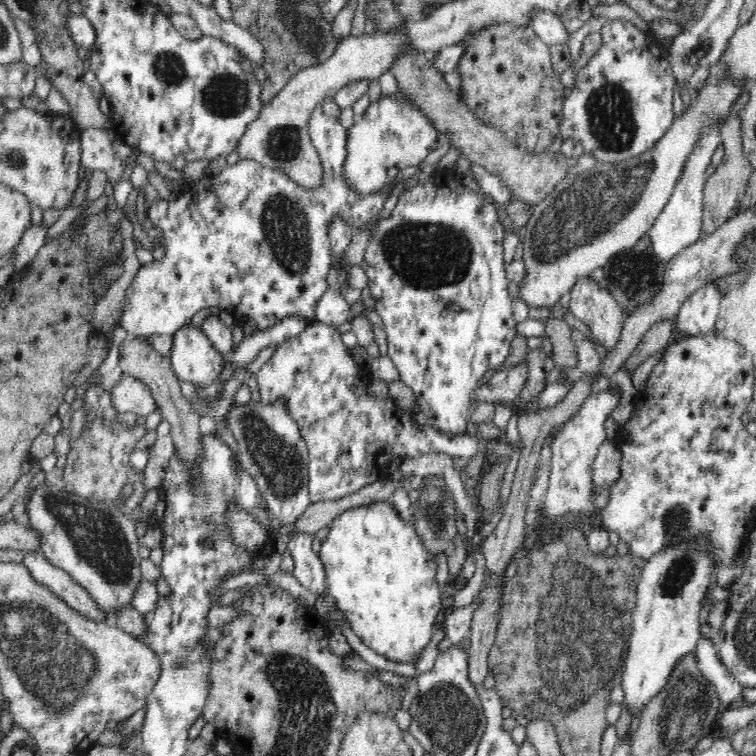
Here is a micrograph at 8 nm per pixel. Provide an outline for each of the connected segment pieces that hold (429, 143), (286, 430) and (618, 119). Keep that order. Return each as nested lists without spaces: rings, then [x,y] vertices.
[[[402,91],[396,98],[382,92],[376,102],[370,102],[368,110],[356,117],[354,125],[347,130],[347,155],[343,177],[354,193],[376,193],[399,179],[400,172],[418,167],[424,158],[436,151],[440,133],[430,118],[423,114]]]
[[[250,399],[243,406],[231,405],[227,426],[238,443],[242,468],[254,479],[269,511],[283,524],[294,524],[312,503],[308,490],[308,449],[298,424],[282,404],[265,405]]]
[[[614,18],[606,21],[601,35],[600,50],[591,55],[587,65],[577,72],[575,87],[564,102],[559,139],[561,142],[569,139],[580,141],[584,153],[594,156],[598,163],[630,161],[650,151],[673,124],[675,78],[663,39],[658,39],[652,29],[640,30],[626,18]]]

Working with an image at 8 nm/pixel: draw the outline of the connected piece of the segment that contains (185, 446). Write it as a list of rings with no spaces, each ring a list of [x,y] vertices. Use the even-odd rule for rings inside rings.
[[[128,336],[119,346],[119,365],[123,373],[137,378],[138,381],[148,386],[152,391],[152,396],[161,410],[163,419],[170,423],[170,435],[173,446],[178,453],[178,460],[182,461],[182,466],[186,469],[186,482],[194,489],[201,488],[201,460],[204,457],[205,447],[202,438],[201,421],[197,411],[193,410],[189,399],[182,394],[181,382],[173,371],[171,359],[162,356],[152,344],[146,340],[141,340],[136,336]]]

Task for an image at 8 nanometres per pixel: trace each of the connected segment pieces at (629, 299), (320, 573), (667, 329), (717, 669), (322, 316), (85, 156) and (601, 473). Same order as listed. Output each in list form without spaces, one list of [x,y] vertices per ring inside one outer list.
[[[648,233],[640,238],[640,242],[630,249],[621,249],[609,257],[603,266],[605,273],[599,285],[604,287],[619,302],[622,309],[627,310],[628,315],[638,305],[647,304],[647,302],[657,293],[657,290],[663,283],[663,272],[659,259],[656,257],[652,249],[651,237]]]
[[[292,533],[287,542],[287,552],[294,561],[294,577],[317,598],[330,594],[326,584],[325,568],[319,553],[312,550],[314,536],[306,533]]]
[[[671,319],[653,323],[622,367],[628,368],[628,374],[632,376],[632,372],[640,363],[658,351],[663,351],[676,339],[674,322]]]
[[[698,639],[695,649],[698,669],[700,673],[714,685],[720,704],[718,713],[721,715],[727,708],[738,705],[743,698],[743,685],[736,680],[732,672],[729,672],[726,666],[720,661],[717,655],[717,649],[712,642]]]
[[[330,288],[317,302],[315,306],[315,322],[324,323],[336,327],[344,322],[351,322],[355,314],[350,307],[352,303],[344,300],[338,290]]]
[[[90,127],[82,130],[80,144],[82,146],[82,166],[86,169],[99,169],[108,176],[112,187],[123,180],[124,162],[116,157],[112,144],[116,134],[111,128],[96,129]]]
[[[604,441],[600,445],[598,454],[593,462],[593,483],[601,490],[614,486],[620,478],[620,450],[609,441]]]

